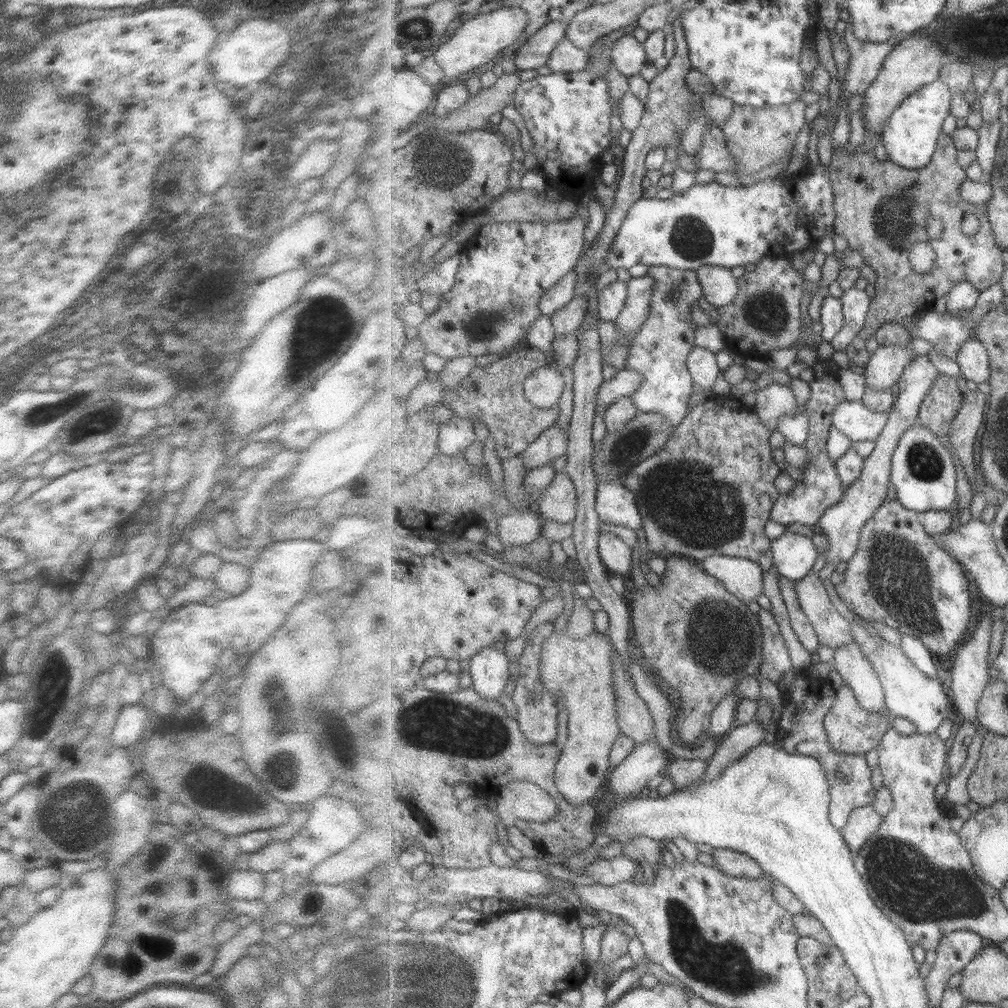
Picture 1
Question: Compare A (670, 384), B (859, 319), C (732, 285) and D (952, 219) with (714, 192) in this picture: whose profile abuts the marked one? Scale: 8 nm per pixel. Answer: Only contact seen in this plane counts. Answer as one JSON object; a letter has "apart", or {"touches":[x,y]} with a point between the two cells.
{"A":{"touches":[673,267]},"B":"apart","C":{"touches":[712,265]},"D":{"touches":[833,198]}}

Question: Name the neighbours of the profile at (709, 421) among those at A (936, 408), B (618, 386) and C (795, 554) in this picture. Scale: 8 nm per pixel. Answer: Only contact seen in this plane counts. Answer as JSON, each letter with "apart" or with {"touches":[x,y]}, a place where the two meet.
{"A":"apart","B":"apart","C":{"touches":[773,552]}}

